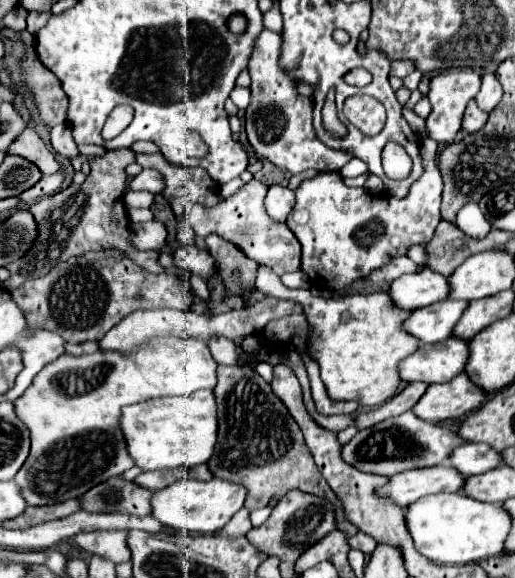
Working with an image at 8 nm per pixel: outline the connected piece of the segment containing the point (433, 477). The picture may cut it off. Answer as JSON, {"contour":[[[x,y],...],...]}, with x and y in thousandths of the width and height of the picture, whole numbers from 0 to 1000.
{"contour":[[[823,808],[823,811],[800,811],[784,815],[777,822],[761,822],[746,843],[734,846],[734,860],[757,863],[773,877],[792,877],[808,863],[854,849],[893,849],[901,839],[901,822],[889,818],[882,808]]]}

